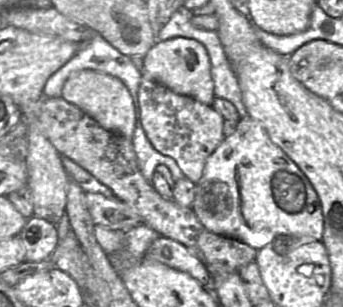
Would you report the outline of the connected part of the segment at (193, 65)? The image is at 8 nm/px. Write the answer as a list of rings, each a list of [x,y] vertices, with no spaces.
[[[183,37],[157,41],[143,60],[143,74],[147,77],[177,94],[191,97],[208,106],[212,105],[215,94],[210,58],[206,48],[199,41]]]

